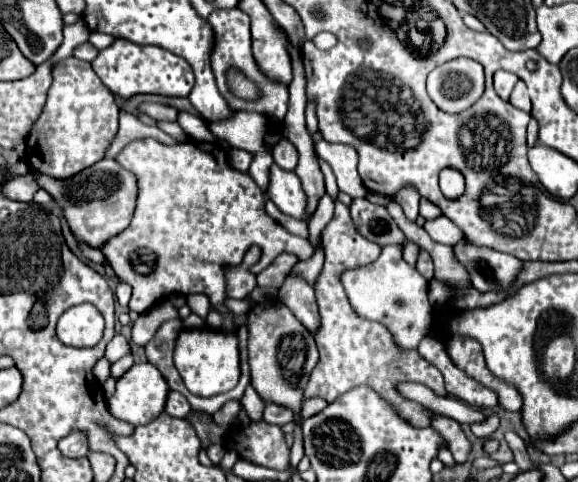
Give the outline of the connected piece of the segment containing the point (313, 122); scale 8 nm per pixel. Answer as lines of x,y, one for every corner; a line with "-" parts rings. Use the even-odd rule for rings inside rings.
309,101
305,110
306,126
311,135
318,132
318,120
315,113
315,103

